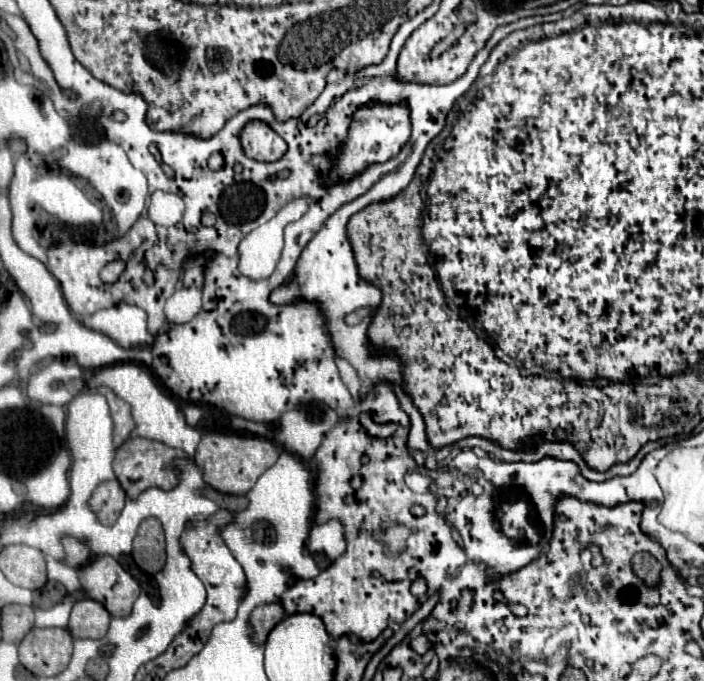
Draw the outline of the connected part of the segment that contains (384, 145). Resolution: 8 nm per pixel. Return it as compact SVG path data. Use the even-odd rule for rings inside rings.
M381 104L361 106L355 114L355 122L349 128L345 152L341 158L337 158L337 164L333 166L331 180L333 182L339 178L347 180L347 178L353 178L355 174L359 174L361 170L365 170L369 164L387 162L405 146L405 142L409 142L409 134L411 134L411 122L409 122L407 108L403 108L403 106L381 106ZM377 110L387 110L387 112L377 116Z

